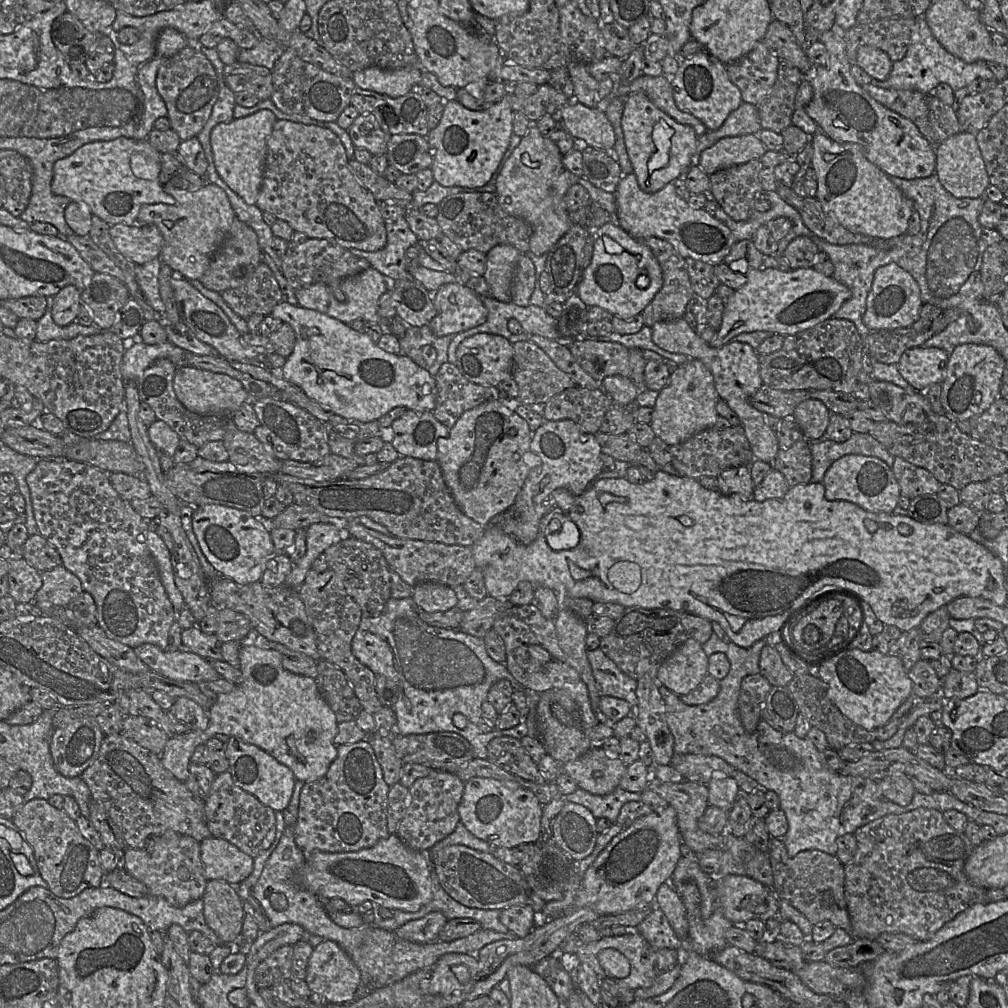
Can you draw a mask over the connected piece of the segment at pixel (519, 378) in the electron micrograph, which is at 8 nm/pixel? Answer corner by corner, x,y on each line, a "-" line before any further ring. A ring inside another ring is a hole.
530,341
513,344
512,378
519,388
516,399
524,406
535,403
545,404
553,396
576,385
539,346

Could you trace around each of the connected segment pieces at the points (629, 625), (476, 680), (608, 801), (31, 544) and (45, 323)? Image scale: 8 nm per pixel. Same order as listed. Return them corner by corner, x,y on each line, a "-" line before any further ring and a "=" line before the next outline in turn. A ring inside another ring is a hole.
631,606
625,607
623,613
614,620
610,633
600,638
600,649
629,677
638,680
641,677
648,676
656,680
659,667
678,646
690,638
695,639
702,645
711,637
712,633
711,621
704,617
669,608
=
392,597
379,615
363,614
351,644
352,654
360,663
367,666
374,674
389,678
395,685
397,701
392,707
396,715
395,734
405,736
433,732
457,733
469,741
474,750
474,757
480,759
487,759
487,747
494,738
510,736
521,739
529,736
525,721
510,729
494,729
489,733
482,733
479,729
482,703
487,700
487,694
493,684
502,679
510,681
514,690
524,690
527,698
530,699
532,710
535,711
542,692
522,687
504,664
494,661
489,656
483,638
467,634
460,629
431,626
419,617
419,610
412,597
400,599
-
456,713
461,713
467,718
465,728
460,729
454,725
452,719
=
617,787
607,795
594,795
583,789
563,795
563,800
581,804
588,808
596,819
607,818
614,824
622,806
629,801
640,801
641,793
630,792
=
39,534
27,538
21,557
40,573
62,565
56,548
=
46,296
47,299
47,306
44,315
37,320
37,332
36,332
36,340
39,342
47,342
50,340
70,340
73,339
77,336
92,336
92,335
97,335
99,333
102,333
103,331
108,331
108,330
102,330
100,327
98,327
96,324
92,324
90,326
82,326
81,324
74,322
68,326
58,326
53,318
52,318
52,306
53,306
53,296

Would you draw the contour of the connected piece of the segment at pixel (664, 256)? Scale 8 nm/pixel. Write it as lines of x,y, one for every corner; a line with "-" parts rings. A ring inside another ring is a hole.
653,236
638,240
641,240
652,251
660,265
663,279
661,289
641,313
644,325
652,327
657,322
681,319
686,312
688,302
696,296
691,287
685,258
683,258
674,247
664,239

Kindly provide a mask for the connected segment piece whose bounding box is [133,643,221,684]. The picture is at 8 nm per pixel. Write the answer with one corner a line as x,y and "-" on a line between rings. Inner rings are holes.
148,643
133,649
152,672
176,681
198,684
221,678
209,660
193,652
162,650

